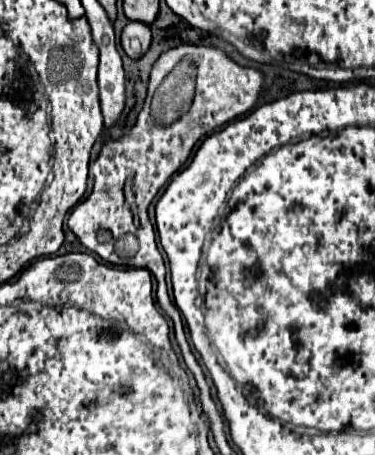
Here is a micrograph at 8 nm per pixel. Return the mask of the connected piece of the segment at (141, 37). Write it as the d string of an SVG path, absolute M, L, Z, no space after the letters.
M128 22L128 26L122 32L122 48L132 60L142 58L148 52L150 42L152 42L152 34L146 24Z

